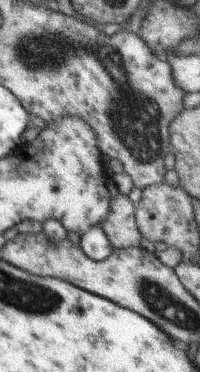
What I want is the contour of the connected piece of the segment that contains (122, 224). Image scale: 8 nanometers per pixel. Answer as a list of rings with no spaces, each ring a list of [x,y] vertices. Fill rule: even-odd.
[[[121,194],[111,201],[109,218],[103,221],[100,227],[106,233],[114,250],[140,248],[142,236],[135,211],[136,208],[126,195]]]

